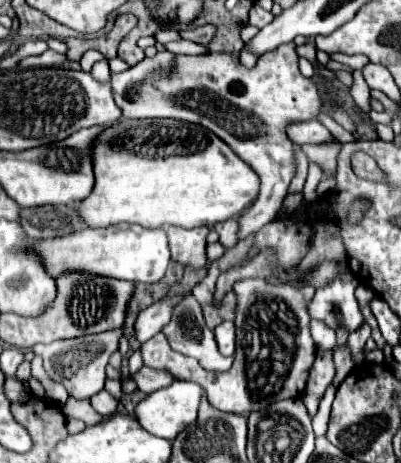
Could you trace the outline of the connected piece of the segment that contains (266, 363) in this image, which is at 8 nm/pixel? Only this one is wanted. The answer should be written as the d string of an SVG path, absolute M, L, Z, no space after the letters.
M242 279L234 283L234 291L238 295L238 307L236 307L236 353L234 353L234 365L226 373L210 373L204 371L198 361L176 353L170 345L164 333L154 335L150 341L146 341L140 351L144 365L150 369L168 371L174 379L188 379L202 385L208 393L208 403L224 413L236 413L236 415L248 415L252 411L262 411L272 403L278 403L282 399L296 399L306 389L306 381L310 375L310 367L316 359L316 343L310 335L310 317L306 313L306 301L314 295L312 287L290 287L280 285L272 287L264 279Z

